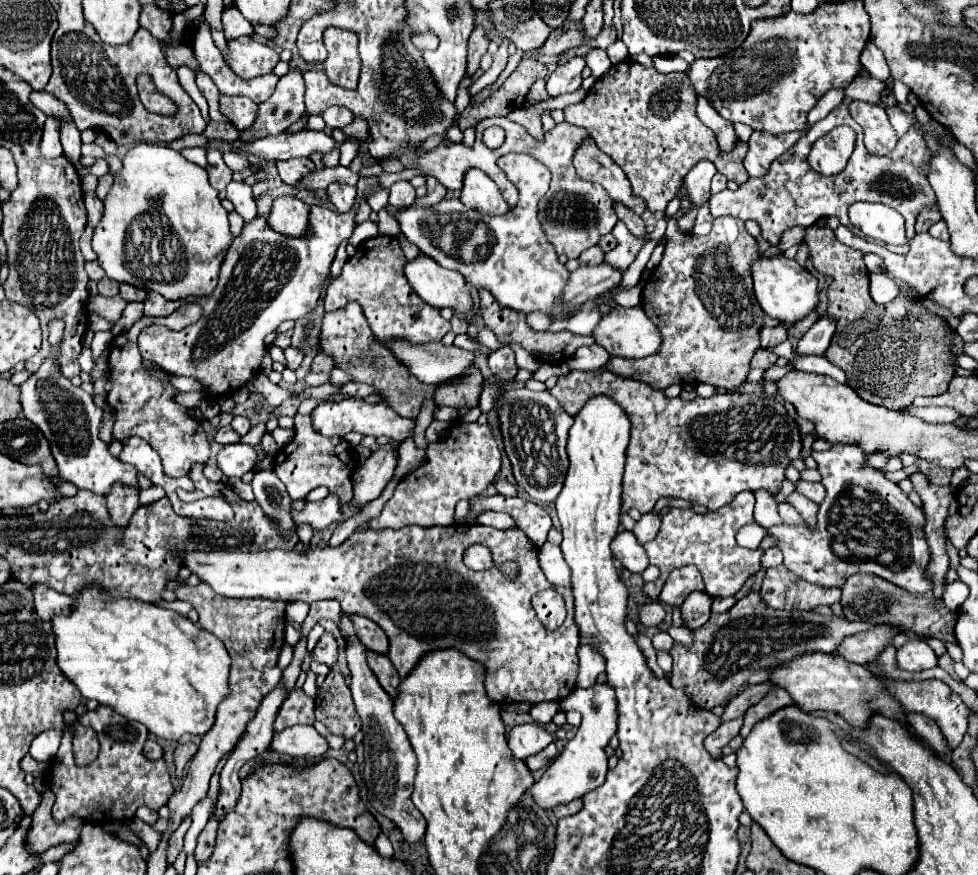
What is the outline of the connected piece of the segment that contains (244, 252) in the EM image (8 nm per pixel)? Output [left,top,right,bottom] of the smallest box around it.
[138,177,382,397]

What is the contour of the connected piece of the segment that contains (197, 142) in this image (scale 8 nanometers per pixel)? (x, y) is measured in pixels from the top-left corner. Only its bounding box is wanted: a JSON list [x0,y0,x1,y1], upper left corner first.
[168,134,208,151]

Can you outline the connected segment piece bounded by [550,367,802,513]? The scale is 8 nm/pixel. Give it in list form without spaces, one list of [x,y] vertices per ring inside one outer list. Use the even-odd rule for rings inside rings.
[[[604,367],[596,371],[570,371],[558,379],[556,387],[550,389],[550,395],[554,395],[570,415],[576,415],[590,397],[600,393],[618,401],[632,421],[630,445],[626,449],[622,511],[636,507],[640,513],[648,513],[660,497],[680,497],[716,511],[728,505],[734,495],[742,491],[768,489],[776,495],[784,481],[784,469],[792,459],[800,457],[802,439],[798,425],[786,417],[786,409],[780,401],[772,401],[768,397],[722,393],[708,399],[696,397],[692,401],[684,401],[682,397],[668,399],[660,389],[648,387],[648,383],[640,383],[638,379],[612,375],[612,371]]]

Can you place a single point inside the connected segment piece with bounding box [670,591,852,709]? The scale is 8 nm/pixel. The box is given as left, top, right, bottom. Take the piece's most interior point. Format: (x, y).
(733, 651)

